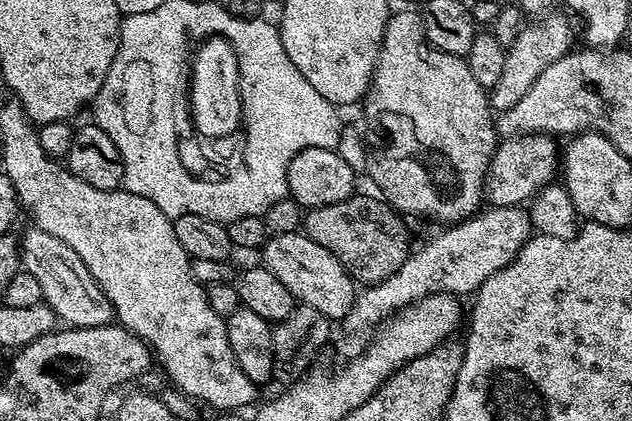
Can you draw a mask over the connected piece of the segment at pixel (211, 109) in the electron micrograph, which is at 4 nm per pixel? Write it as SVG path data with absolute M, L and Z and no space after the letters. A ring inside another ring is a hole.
M223 38L204 39L192 59L189 84L189 109L194 131L207 140L238 131L242 123L242 98L239 95L238 66L235 51Z

